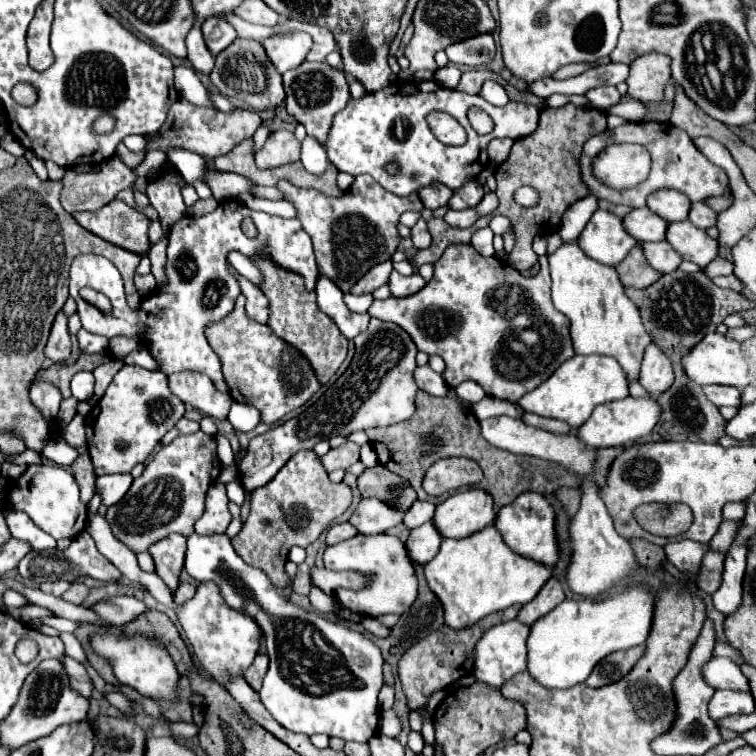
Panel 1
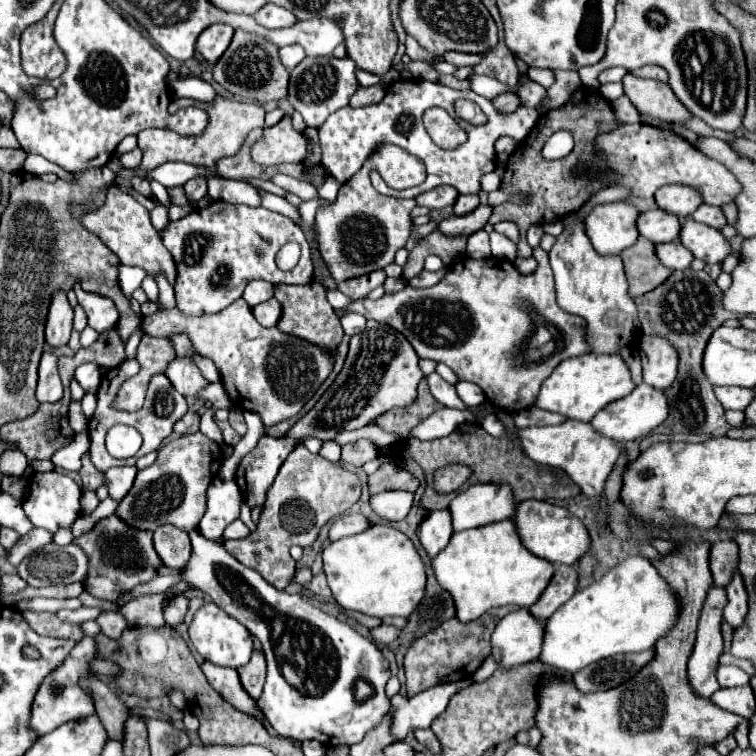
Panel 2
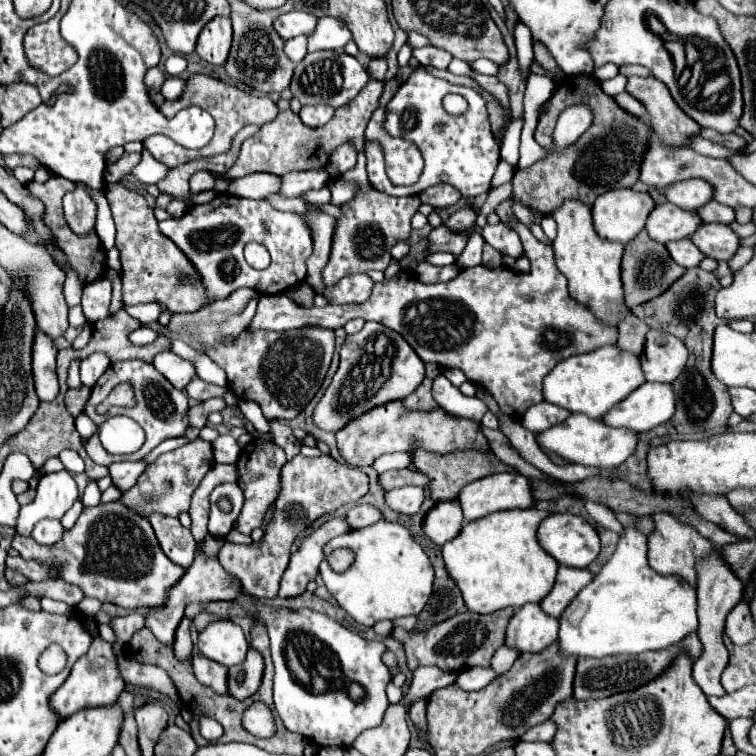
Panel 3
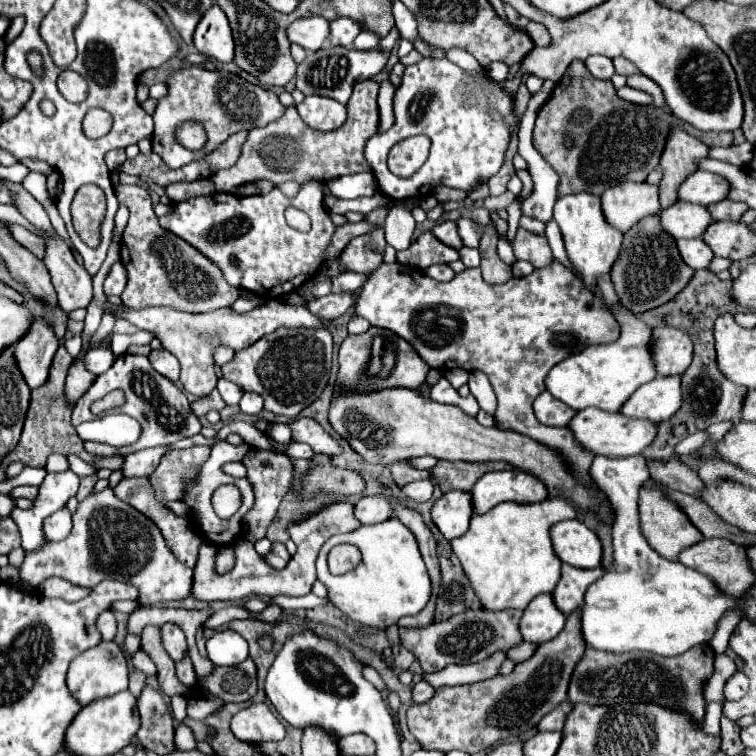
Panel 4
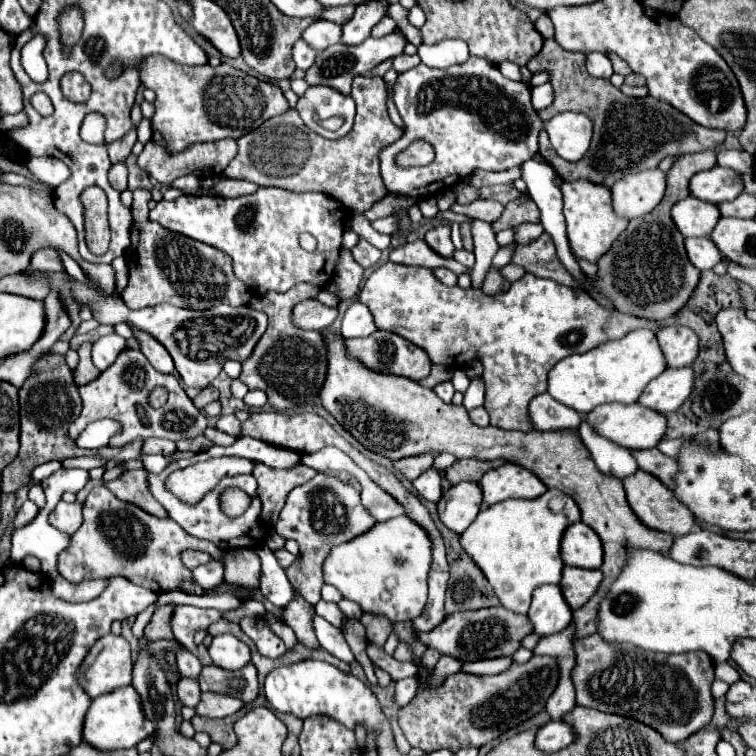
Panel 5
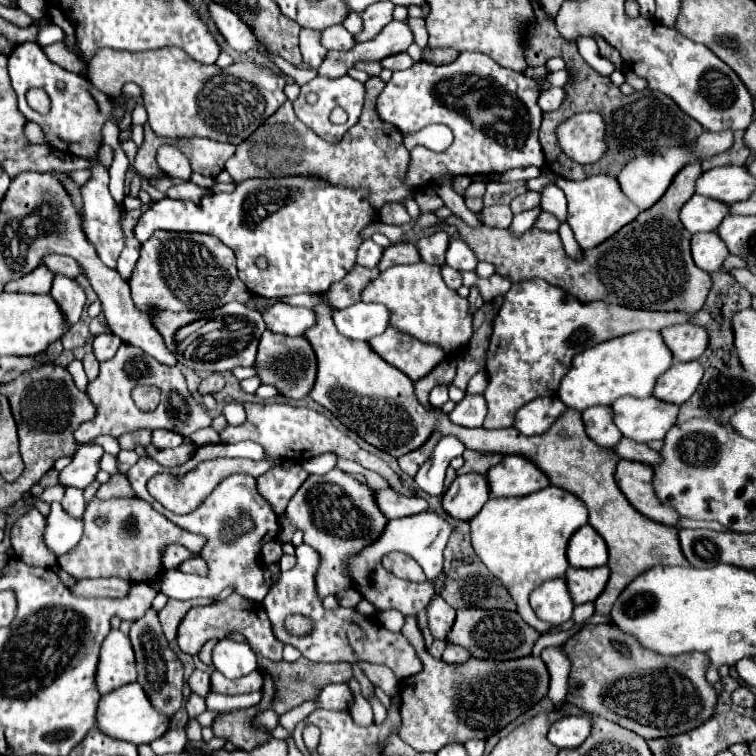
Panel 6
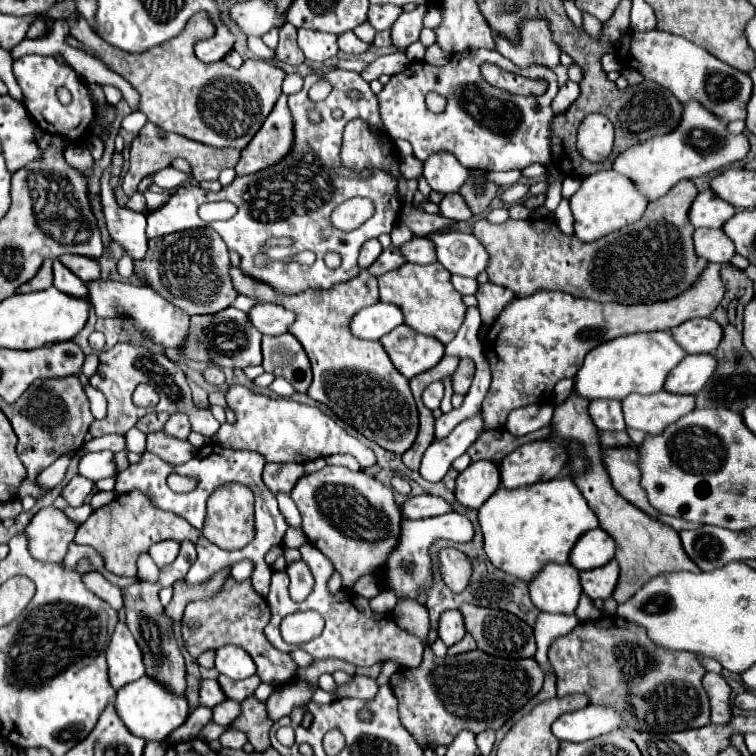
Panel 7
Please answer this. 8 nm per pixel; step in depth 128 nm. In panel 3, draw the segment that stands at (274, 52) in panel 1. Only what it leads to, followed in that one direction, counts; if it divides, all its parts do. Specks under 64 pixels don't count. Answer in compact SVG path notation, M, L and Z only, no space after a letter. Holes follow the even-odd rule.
M296 36L296 38L288 40L288 42L284 42L284 52L294 64L298 64L308 54L308 50L306 50L306 36Z

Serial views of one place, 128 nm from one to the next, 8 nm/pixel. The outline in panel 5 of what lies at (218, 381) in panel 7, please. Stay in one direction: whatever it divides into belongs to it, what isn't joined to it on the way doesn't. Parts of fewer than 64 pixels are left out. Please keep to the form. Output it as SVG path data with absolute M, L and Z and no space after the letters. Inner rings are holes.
M210 386L210 388L200 390L200 394L198 394L192 402L194 402L194 406L196 406L198 410L204 410L204 406L206 406L206 404L216 402L216 400L218 400L218 390L216 390L214 386Z

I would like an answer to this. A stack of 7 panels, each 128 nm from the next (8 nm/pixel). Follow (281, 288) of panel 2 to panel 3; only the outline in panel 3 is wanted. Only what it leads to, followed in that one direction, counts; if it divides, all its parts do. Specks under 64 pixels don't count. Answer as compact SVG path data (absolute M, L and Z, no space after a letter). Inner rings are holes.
M302 282L302 286L298 284L298 286L288 288L288 290L286 290L286 296L292 298L292 302L296 302L296 304L300 304L300 306L304 306L304 308L312 308L312 306L314 306L314 296L316 296L316 292L314 292L314 288L312 288L308 282Z

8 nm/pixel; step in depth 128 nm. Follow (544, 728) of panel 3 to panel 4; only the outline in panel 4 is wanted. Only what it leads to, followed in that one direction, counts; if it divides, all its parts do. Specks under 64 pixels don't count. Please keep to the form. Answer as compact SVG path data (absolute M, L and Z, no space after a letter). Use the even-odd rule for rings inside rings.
M568 700L566 704L562 704L560 708L552 710L540 724L538 724L538 730L544 730L544 732L560 732L562 726L564 726L564 716L568 714L568 708L572 708L572 702Z

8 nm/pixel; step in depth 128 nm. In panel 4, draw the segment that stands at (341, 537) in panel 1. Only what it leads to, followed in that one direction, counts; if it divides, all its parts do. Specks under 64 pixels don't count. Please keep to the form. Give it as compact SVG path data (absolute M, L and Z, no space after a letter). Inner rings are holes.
M364 496L354 506L354 516L360 520L360 524L376 524L388 520L392 516L392 508L382 496Z

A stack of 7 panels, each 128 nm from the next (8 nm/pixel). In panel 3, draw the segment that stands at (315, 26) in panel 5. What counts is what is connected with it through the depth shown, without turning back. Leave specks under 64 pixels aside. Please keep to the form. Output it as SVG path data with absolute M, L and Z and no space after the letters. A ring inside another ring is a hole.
M288 12L282 14L274 20L274 30L284 38L290 40L298 34L308 34L312 32L312 28L316 26L316 16L308 14L308 12Z

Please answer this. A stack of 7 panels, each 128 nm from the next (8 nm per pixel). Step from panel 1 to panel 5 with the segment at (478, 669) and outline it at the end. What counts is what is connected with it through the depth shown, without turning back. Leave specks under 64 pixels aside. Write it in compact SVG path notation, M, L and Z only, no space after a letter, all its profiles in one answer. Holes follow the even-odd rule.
M546 584L536 588L528 618L534 624L534 634L538 636L562 632L572 620L572 610L568 608L568 604L564 604L564 596L560 596L560 586Z

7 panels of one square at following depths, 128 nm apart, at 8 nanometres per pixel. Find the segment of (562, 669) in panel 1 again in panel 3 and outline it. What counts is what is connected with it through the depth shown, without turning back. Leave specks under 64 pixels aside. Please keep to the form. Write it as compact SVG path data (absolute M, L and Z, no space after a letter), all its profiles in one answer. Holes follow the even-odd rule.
M624 528L624 536L620 538L614 556L602 566L598 576L594 576L594 580L584 590L580 590L580 594L570 602L558 620L558 648L562 656L604 658L612 654L640 654L648 650L660 650L678 644L684 636L696 630L696 590L676 576L662 576L652 570L646 560L646 536L634 528Z

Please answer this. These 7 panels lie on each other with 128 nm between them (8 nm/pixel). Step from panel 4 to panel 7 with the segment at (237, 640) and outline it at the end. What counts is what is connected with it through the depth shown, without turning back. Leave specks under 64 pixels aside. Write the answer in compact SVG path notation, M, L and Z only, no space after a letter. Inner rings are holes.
M228 644L216 650L216 670L232 680L244 680L256 672L256 664L244 648Z

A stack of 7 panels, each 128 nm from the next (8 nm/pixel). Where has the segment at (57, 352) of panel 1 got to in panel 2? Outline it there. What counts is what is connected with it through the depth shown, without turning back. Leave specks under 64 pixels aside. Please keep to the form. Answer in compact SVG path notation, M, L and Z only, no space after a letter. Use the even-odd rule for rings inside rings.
M58 292L50 304L48 324L46 324L46 342L52 348L66 346L72 332L72 306L66 300L64 292Z

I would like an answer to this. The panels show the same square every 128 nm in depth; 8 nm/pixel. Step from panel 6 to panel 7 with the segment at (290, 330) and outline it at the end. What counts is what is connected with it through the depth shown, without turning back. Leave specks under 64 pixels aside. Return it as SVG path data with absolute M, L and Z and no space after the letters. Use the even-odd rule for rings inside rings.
M258 304L248 312L252 324L268 336L280 336L286 334L292 322L296 320L296 314L292 310L286 310L280 304Z

